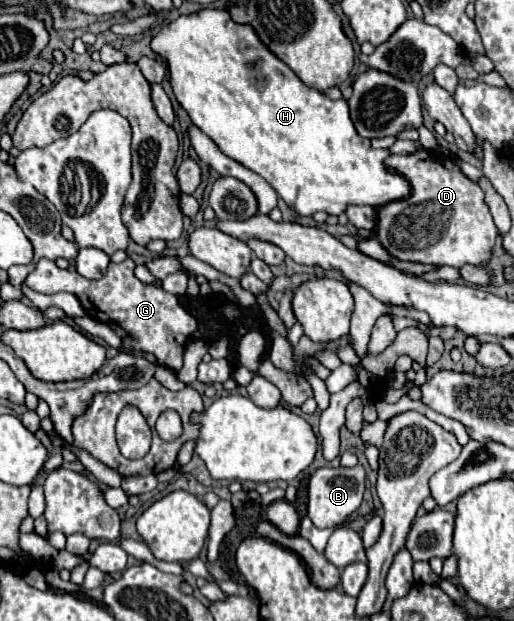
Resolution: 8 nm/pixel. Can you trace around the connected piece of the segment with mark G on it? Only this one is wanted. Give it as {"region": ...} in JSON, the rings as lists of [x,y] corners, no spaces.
{"region":[[[128,257],[122,263],[110,263],[108,273],[102,279],[90,281],[76,271],[60,269],[50,259],[40,259],[34,267],[34,271],[26,277],[26,285],[38,293],[72,293],[82,303],[86,315],[100,323],[118,323],[128,335],[122,337],[122,349],[124,353],[144,351],[152,353],[156,357],[156,363],[162,367],[172,369],[174,373],[182,367],[182,355],[184,347],[188,343],[188,337],[196,331],[196,319],[178,303],[178,297],[164,291],[158,285],[146,285],[136,279],[134,275],[136,263]]]}

